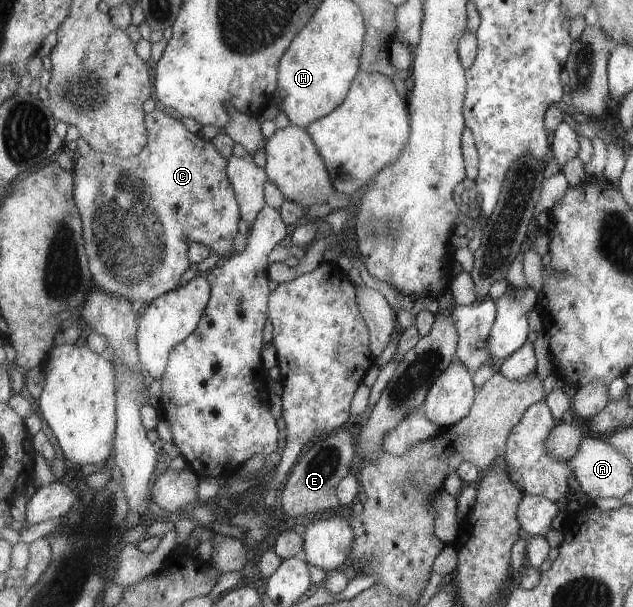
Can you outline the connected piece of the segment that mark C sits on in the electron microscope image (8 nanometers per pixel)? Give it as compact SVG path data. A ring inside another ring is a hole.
M153 111L152 113L148 113L145 119L149 130L149 141L146 148L144 148L140 154L123 159L112 153L91 151L87 155L76 156L72 170L77 180L75 182L75 198L78 208L81 210L83 238L85 240L85 248L89 254L89 263L95 284L102 289L103 293L111 297L125 299L131 303L136 302L136 300L141 300L144 307L147 307L152 301L156 301L158 297L179 287L180 278L184 276L184 272L188 270L188 265L190 264L190 258L188 258L188 244L199 242L206 245L210 248L211 253L216 252L219 254L219 263L228 260L228 258L236 254L234 239L236 235L239 234L238 224L240 224L242 215L241 203L238 202L233 182L230 180L229 174L227 173L229 159L226 160L210 140L202 140L196 133L188 132L188 130L184 128L182 122L174 119L167 112L162 114L161 111Z

